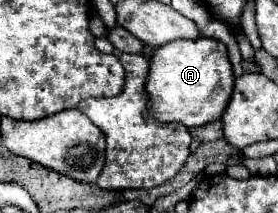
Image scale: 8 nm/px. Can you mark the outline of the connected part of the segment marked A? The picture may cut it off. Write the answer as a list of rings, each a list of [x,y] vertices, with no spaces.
[[[199,37],[195,41],[173,41],[167,43],[163,47],[159,47],[149,63],[149,77],[147,77],[147,93],[151,97],[149,101],[149,113],[153,117],[157,117],[161,123],[181,123],[187,129],[193,127],[201,127],[207,125],[211,121],[217,121],[223,117],[229,101],[231,101],[231,93],[233,93],[233,65],[229,61],[229,53],[227,47],[217,41],[217,39],[207,39],[207,37]]]

